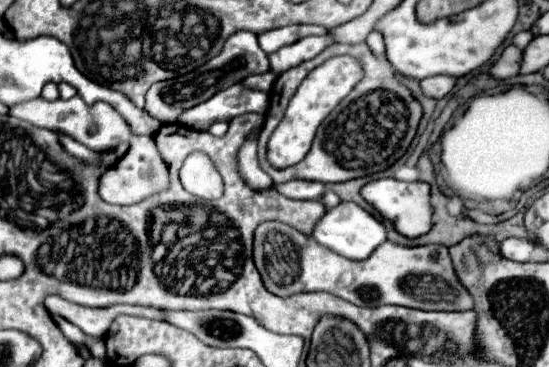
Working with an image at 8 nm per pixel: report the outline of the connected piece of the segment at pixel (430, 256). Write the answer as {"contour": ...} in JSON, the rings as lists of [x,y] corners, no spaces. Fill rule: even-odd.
{"contour":[[[266,221],[254,233],[254,263],[262,275],[264,287],[278,295],[290,297],[304,291],[326,291],[336,297],[342,297],[360,307],[374,307],[374,305],[404,305],[422,311],[464,311],[472,309],[472,297],[460,285],[452,261],[448,257],[448,249],[444,245],[422,245],[422,247],[402,247],[392,241],[382,243],[368,259],[352,261],[330,249],[318,245],[312,237],[296,231],[294,227],[280,223],[280,221]]]}

